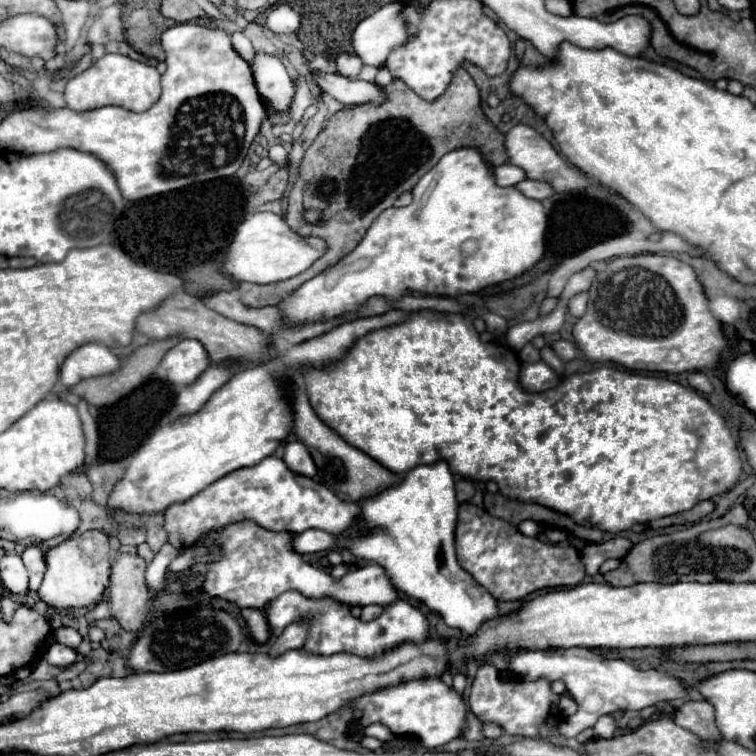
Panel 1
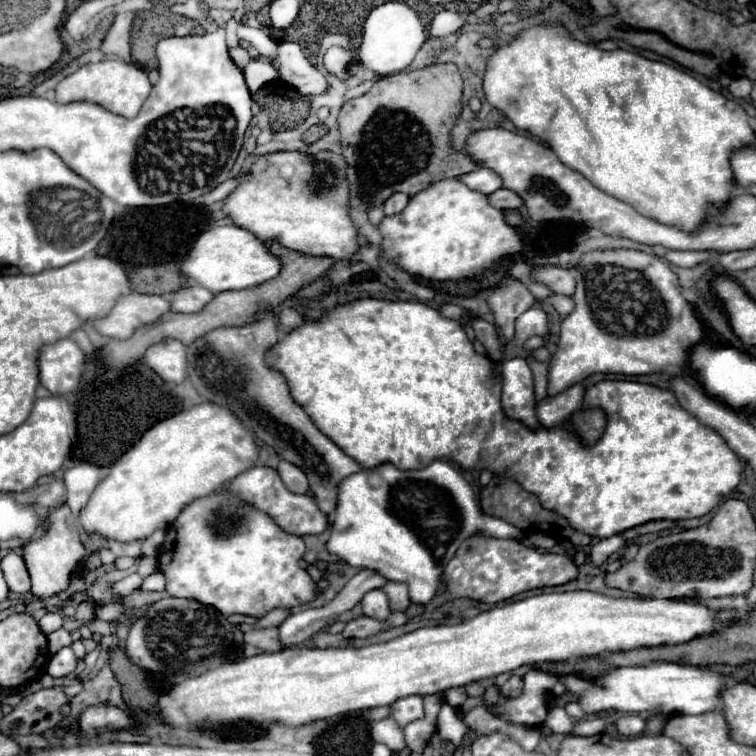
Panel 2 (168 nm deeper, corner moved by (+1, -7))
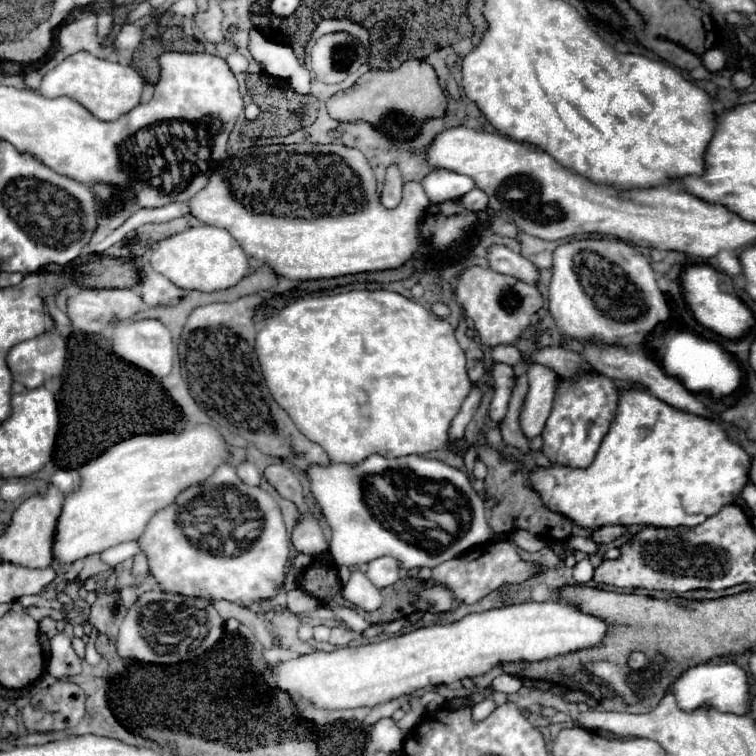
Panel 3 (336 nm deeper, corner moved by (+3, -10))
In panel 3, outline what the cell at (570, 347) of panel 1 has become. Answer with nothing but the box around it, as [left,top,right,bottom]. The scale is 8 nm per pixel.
[493,345,525,365]

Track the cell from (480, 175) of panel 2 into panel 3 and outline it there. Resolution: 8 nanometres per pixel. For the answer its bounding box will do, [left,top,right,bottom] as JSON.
[421,169,475,203]

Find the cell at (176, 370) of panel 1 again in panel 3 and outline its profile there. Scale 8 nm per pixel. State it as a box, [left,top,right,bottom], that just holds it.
[113,319,175,377]

